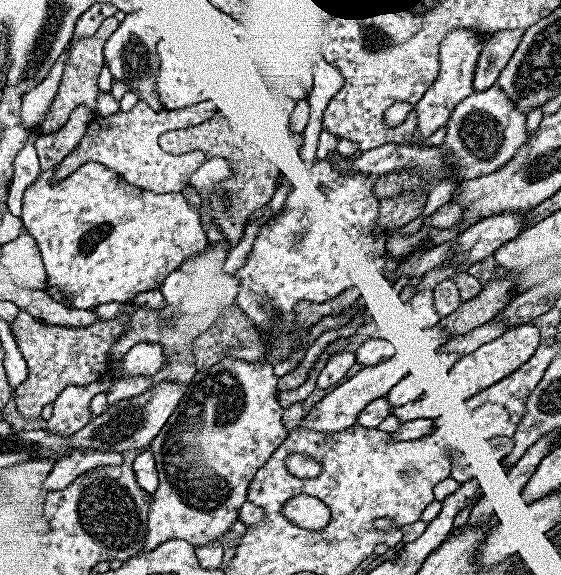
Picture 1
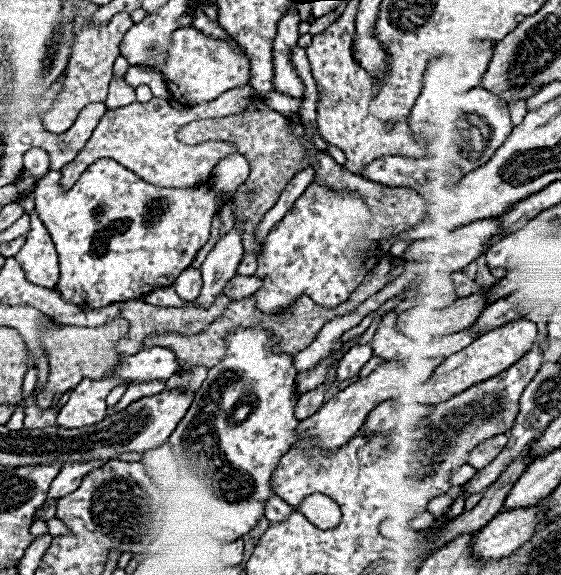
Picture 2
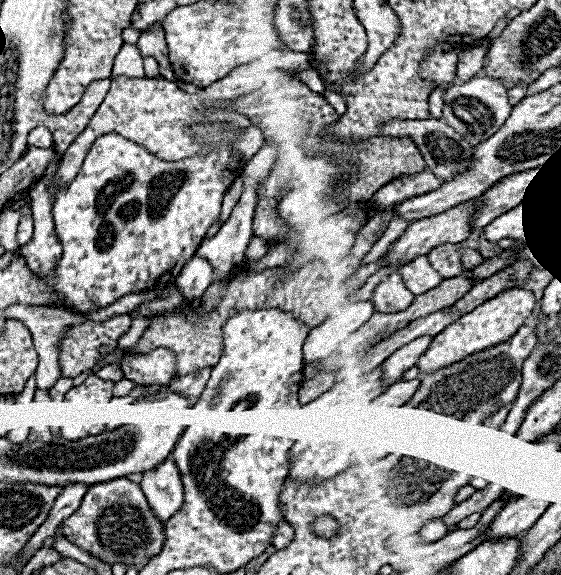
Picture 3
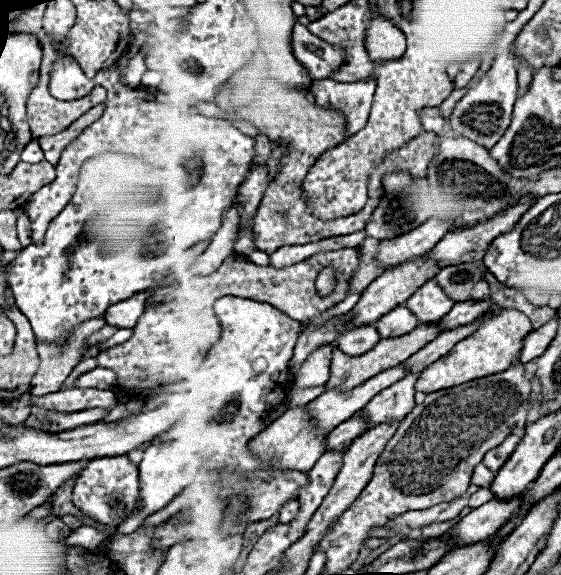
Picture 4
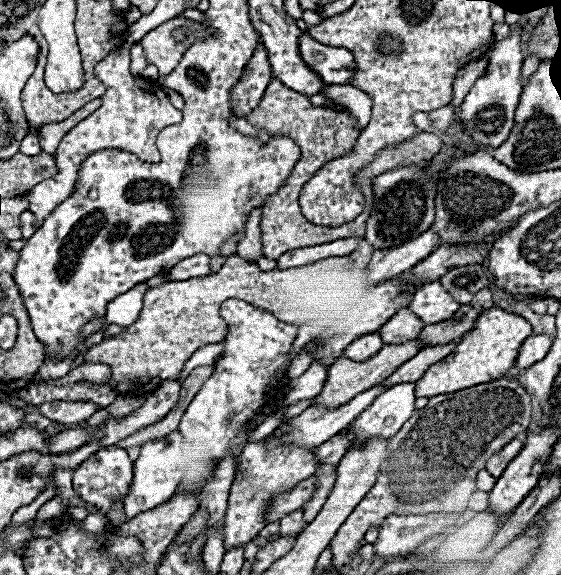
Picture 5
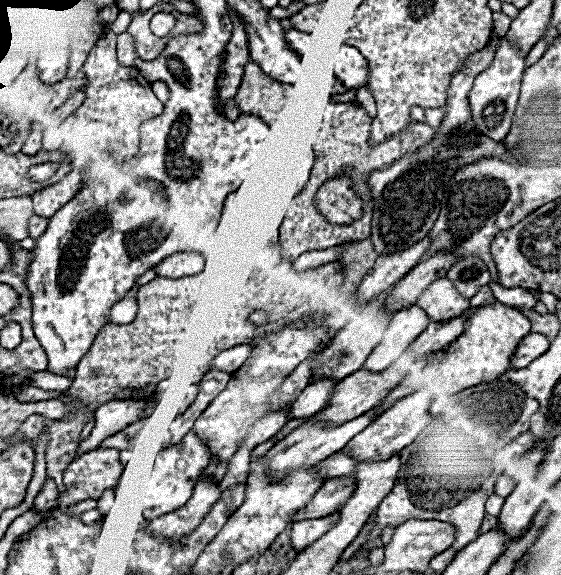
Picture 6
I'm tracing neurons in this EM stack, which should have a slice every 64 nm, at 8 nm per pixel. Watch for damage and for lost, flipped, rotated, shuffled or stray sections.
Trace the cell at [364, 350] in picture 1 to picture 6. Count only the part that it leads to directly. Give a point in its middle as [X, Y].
[407, 324]

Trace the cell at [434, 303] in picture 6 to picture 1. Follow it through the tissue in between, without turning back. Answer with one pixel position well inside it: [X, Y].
[421, 310]

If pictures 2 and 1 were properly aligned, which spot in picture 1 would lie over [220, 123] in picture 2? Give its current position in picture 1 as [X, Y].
[203, 127]

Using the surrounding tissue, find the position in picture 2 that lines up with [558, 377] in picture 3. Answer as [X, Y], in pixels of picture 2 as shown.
[559, 405]

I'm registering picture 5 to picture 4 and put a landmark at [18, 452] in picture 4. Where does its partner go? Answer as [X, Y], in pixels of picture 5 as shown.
[17, 446]

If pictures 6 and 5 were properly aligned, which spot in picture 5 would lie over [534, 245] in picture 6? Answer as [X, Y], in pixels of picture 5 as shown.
[536, 248]

